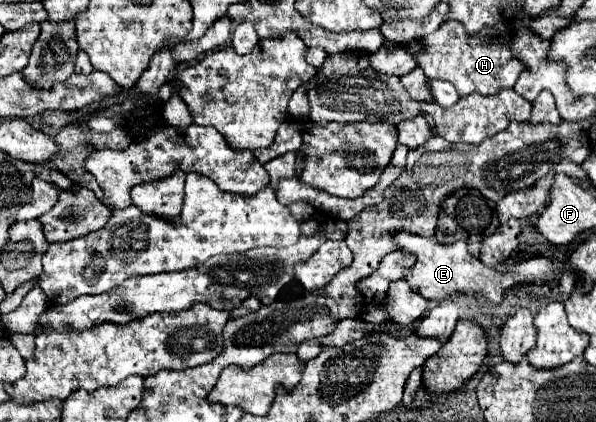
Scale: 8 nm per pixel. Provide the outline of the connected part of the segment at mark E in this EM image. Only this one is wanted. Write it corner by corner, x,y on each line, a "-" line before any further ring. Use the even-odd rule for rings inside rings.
395,233
395,239
399,241
403,251
417,255
417,263
415,263
415,267
407,269
405,281
411,285
411,289
415,293
419,293
431,301
439,301
439,299
447,299
451,295
463,293
463,295
475,297
477,301
481,301
489,307
495,307
503,301
505,289
509,289
511,285
523,281
523,279
529,279
529,281
553,279
563,273
557,269
557,263
547,257
531,257
531,259
515,263
509,273
499,273
491,267
485,267
477,257
473,257
467,251
465,241
457,241
453,245
441,245
433,237
427,239
427,237
419,237
419,235
411,235
411,233

